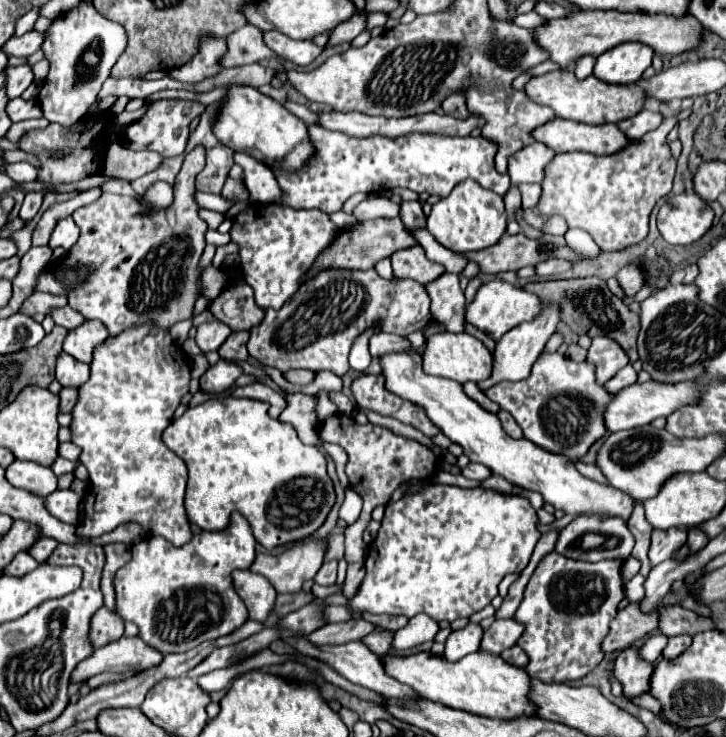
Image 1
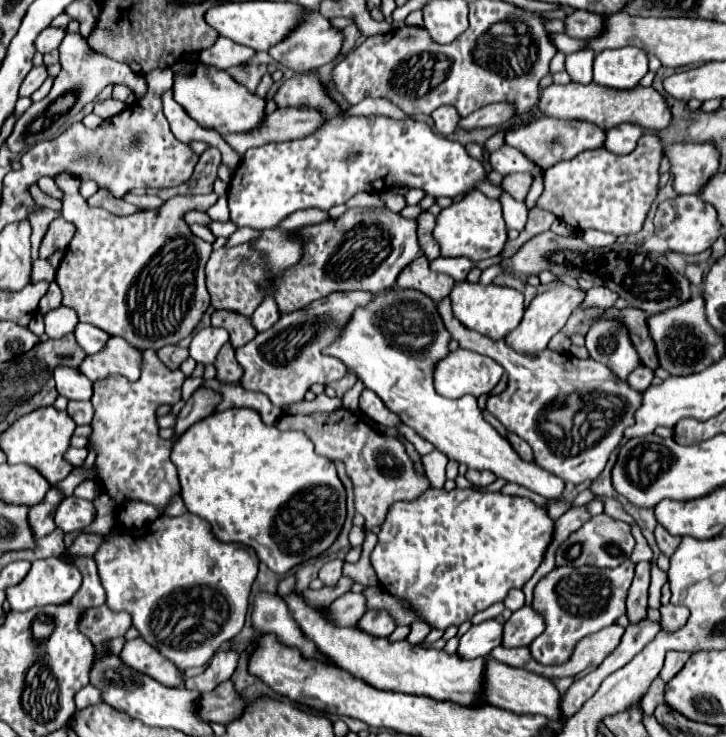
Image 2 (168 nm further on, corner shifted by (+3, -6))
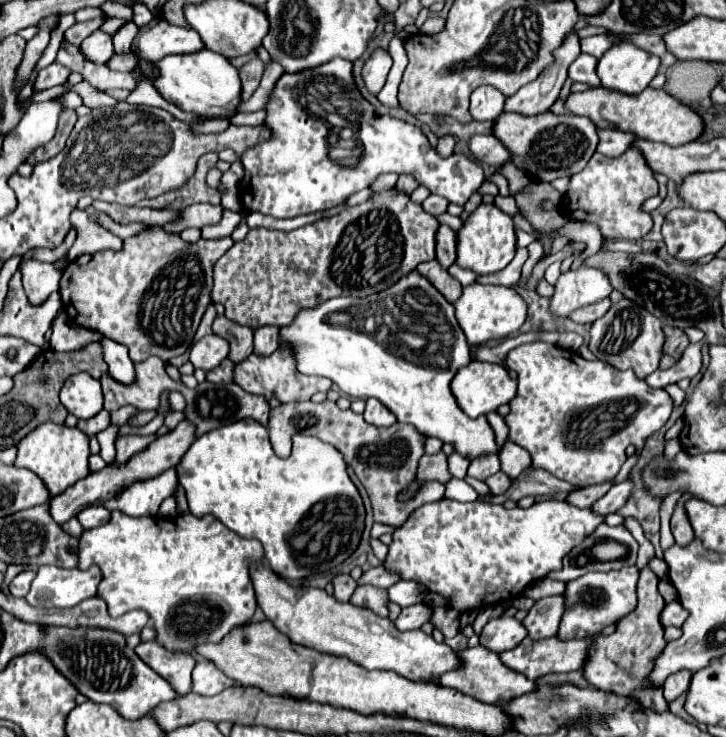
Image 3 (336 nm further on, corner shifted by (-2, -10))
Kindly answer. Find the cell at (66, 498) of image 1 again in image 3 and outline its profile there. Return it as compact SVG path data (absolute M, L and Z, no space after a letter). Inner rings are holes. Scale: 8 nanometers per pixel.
M91 506L91 508L85 508L83 512L79 512L77 518L83 528L95 528L95 526L109 522L109 510L103 506Z

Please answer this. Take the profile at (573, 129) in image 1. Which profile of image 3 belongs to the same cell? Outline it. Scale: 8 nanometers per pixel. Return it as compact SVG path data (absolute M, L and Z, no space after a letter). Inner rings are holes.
M501 112L493 122L493 136L509 148L513 156L513 164L523 168L531 178L539 182L553 182L555 178L569 178L581 172L591 156L595 154L599 136L597 126L589 118L581 118L575 114L557 116L553 112L537 114L537 116L517 116L515 112Z

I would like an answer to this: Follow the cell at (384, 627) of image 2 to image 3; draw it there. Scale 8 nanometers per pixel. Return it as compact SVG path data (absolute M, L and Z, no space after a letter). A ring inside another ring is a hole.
M419 602L419 604L413 604L409 608L403 608L399 618L395 620L395 626L399 630L415 630L415 628L421 628L423 624L427 624L431 620L431 614L433 614L433 608L425 602Z

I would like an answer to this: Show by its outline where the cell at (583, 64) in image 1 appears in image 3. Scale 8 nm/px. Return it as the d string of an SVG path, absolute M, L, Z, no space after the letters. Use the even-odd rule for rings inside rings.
M581 54L569 68L569 78L573 82L585 82L591 86L599 86L599 78L597 78L597 58L589 56L589 54Z

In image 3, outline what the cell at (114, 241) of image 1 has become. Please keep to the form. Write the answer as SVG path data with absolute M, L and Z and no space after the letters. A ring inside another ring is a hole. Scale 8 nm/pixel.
M147 228L145 232L127 238L121 252L105 250L89 256L79 256L65 268L59 288L65 312L77 326L97 330L107 338L127 346L129 356L135 362L147 360L149 356L159 356L169 362L191 346L199 320L211 302L213 264L233 244L230 236L211 240L200 238L195 244L187 244L177 234L165 234L161 228Z

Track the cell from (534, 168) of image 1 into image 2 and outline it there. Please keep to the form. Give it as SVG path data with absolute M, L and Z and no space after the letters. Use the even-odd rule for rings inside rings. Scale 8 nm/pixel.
M502 146L498 152L494 152L490 156L490 164L502 176L510 176L516 172L528 172L530 176L536 178L538 174L542 174L540 166L532 164L532 160L528 160L528 156L524 156L522 152L518 152L512 146Z

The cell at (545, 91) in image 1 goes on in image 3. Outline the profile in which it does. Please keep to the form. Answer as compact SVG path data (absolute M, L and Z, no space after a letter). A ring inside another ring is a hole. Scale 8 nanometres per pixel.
M591 88L587 92L573 92L567 102L567 110L577 116L585 116L593 120L597 128L617 128L623 132L633 132L637 138L645 138L651 142L663 142L669 146L681 146L687 142L695 142L703 134L703 120L691 108L669 96L665 90L645 88L641 94L629 96L609 88Z

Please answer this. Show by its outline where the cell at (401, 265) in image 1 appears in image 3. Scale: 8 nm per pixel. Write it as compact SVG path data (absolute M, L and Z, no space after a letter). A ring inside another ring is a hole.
M431 260L431 262L423 262L417 266L417 270L427 276L433 286L449 300L449 302L455 302L459 296L461 296L461 290L463 286L459 284L459 280L455 280L437 260Z

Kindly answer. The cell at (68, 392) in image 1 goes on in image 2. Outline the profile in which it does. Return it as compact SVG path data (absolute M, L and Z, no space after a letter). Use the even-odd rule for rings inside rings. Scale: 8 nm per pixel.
M70 400L68 402L68 414L76 424L88 424L92 420L92 404L80 402L80 400Z

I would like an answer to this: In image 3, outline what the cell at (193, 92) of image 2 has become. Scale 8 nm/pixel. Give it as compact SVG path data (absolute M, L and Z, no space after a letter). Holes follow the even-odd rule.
M201 50L189 56L165 56L161 62L153 62L153 66L157 68L157 74L147 74L137 66L135 78L149 80L167 102L177 104L181 110L195 112L205 118L231 118L233 110L241 102L241 80L237 68L217 52Z

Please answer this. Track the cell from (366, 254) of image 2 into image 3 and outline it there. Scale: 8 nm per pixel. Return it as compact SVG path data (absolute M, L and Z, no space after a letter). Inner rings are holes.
M395 188L385 192L373 192L373 196L353 208L347 208L335 216L321 218L313 224L297 228L293 232L253 228L245 240L233 244L213 268L213 302L225 306L225 316L237 324L249 328L261 328L267 324L285 326L291 324L301 308L313 308L335 296L365 298L373 292L381 292L393 286L401 276L411 272L417 264L435 260L435 232L439 222L427 214L421 204L413 202L409 194Z

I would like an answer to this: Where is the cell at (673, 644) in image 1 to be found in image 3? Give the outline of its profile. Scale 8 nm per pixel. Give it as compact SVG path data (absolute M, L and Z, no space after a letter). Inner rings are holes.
M681 670L681 672L675 672L673 676L669 676L663 684L663 690L665 690L665 700L667 702L673 702L675 698L679 698L681 694L687 692L689 684L691 684L691 672L689 670Z

